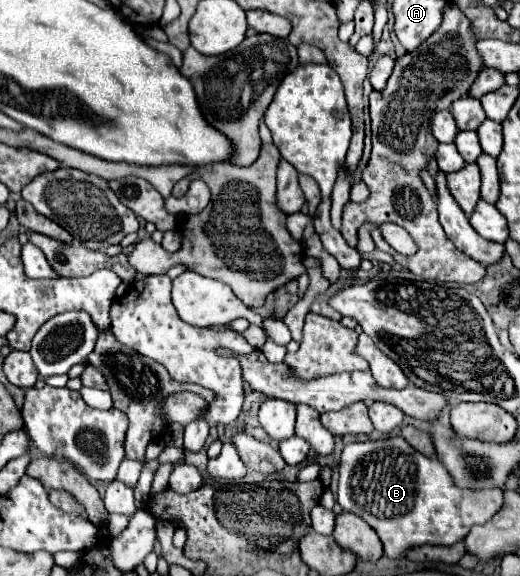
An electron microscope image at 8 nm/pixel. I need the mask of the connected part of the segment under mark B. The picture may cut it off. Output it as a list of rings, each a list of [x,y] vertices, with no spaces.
[[[402,436],[376,440],[376,442],[352,442],[344,446],[340,460],[340,482],[338,482],[338,504],[352,514],[364,518],[380,536],[384,554],[392,560],[402,558],[408,550],[432,544],[452,546],[466,538],[474,524],[488,522],[502,506],[502,490],[460,490],[454,486],[452,476],[436,458],[426,458],[418,450],[412,450]]]

